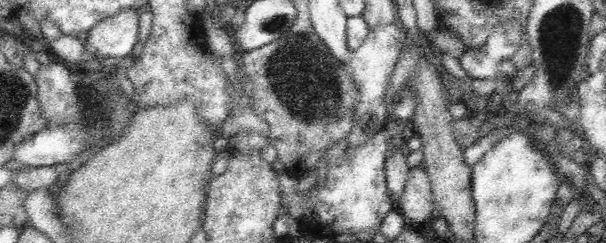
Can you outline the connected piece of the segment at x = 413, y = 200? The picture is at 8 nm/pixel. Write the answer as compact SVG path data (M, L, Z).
M410 168L408 179L400 197L395 200L395 208L414 225L427 226L435 214L434 196L425 169Z

